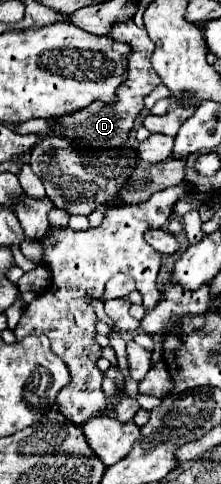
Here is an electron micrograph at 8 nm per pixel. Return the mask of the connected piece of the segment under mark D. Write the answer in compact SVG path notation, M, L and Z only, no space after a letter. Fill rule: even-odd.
M124 22L124 26L116 26L116 30L112 30L110 38L120 40L120 42L128 42L132 46L132 52L128 54L128 78L122 82L122 86L116 94L116 102L112 106L100 106L96 102L96 106L88 106L86 110L78 110L76 114L72 114L68 118L54 120L62 126L56 134L64 134L86 148L120 148L120 146L124 146L136 116L144 108L144 98L154 90L154 86L160 84L158 74L150 62L152 52L154 52L154 42L148 38L144 28L138 28L134 22Z

